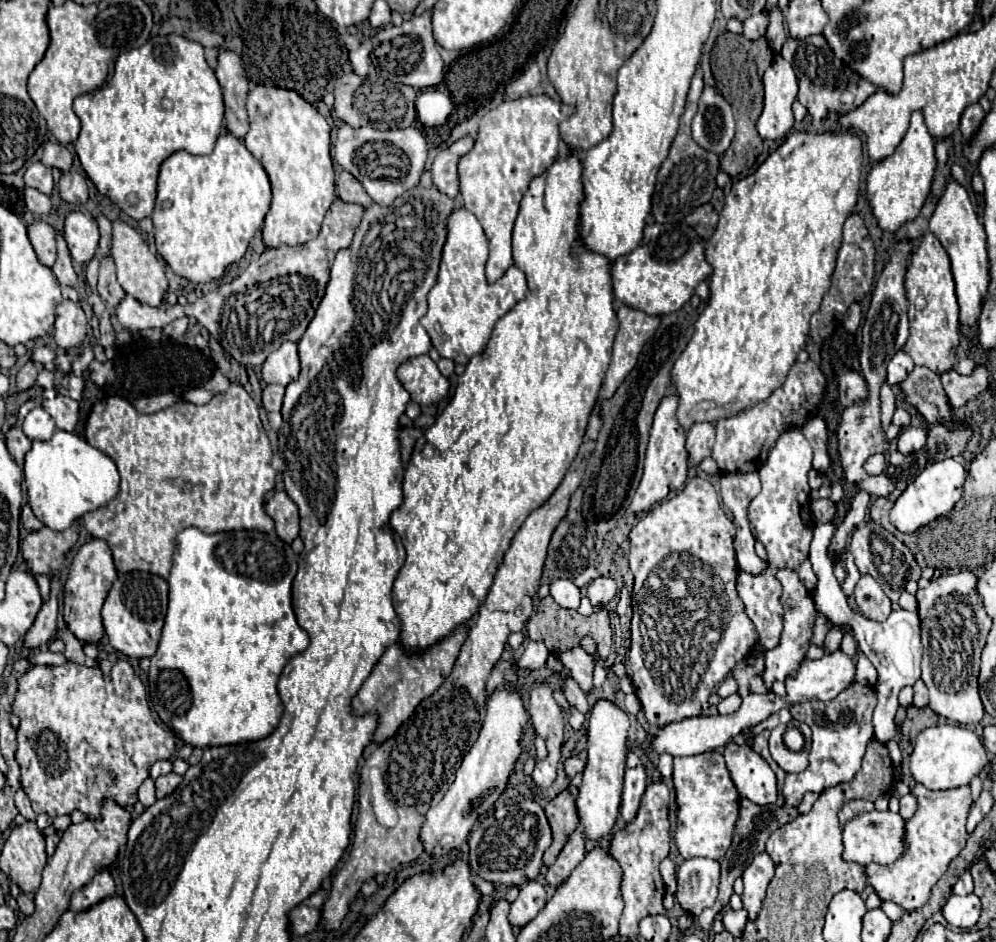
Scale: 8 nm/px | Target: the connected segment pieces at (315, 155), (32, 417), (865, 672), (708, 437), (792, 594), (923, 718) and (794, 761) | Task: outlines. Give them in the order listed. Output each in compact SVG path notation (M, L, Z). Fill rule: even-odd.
M255 86L247 98L247 112L251 130L245 136L245 146L265 168L273 188L273 202L263 226L263 244L275 248L309 242L319 234L321 220L337 198L329 156L331 128L297 92L275 86Z
M33 408L27 416L25 416L25 422L23 422L23 432L31 438L31 440L49 440L51 434L55 432L55 422L53 418L41 408Z
M859 654L859 658L857 658L857 674L855 674L855 680L857 682L863 682L865 686L873 686L875 680L877 680L875 666L867 660L865 654Z
M695 422L687 432L687 452L691 466L697 466L705 456L711 456L713 444L715 444L715 424Z
M779 570L777 578L783 586L783 606L785 606L785 626L781 632L781 640L773 650L765 652L765 672L763 672L763 680L767 684L767 688L771 690L775 680L785 680L789 674L793 674L799 666L799 662L805 658L805 652L809 648L809 640L813 636L813 626L815 626L815 604L811 594L805 590L805 586L801 584L797 572L793 570Z
M909 706L907 708L907 720L901 728L901 752L903 752L903 758L907 760L907 756L911 754L913 746L915 746L915 738L921 730L929 728L929 726L935 726L939 720L939 716L929 708L917 708L917 706Z
M791 720L789 724L779 724L777 728L771 730L771 738L769 738L769 750L773 760L785 770L785 772L803 772L807 768L807 758L809 758L809 750L811 750L811 730L807 724L803 722L795 722ZM787 726L795 726L801 730L803 738L805 738L805 746L799 752L789 750L783 744L783 734L787 730Z

